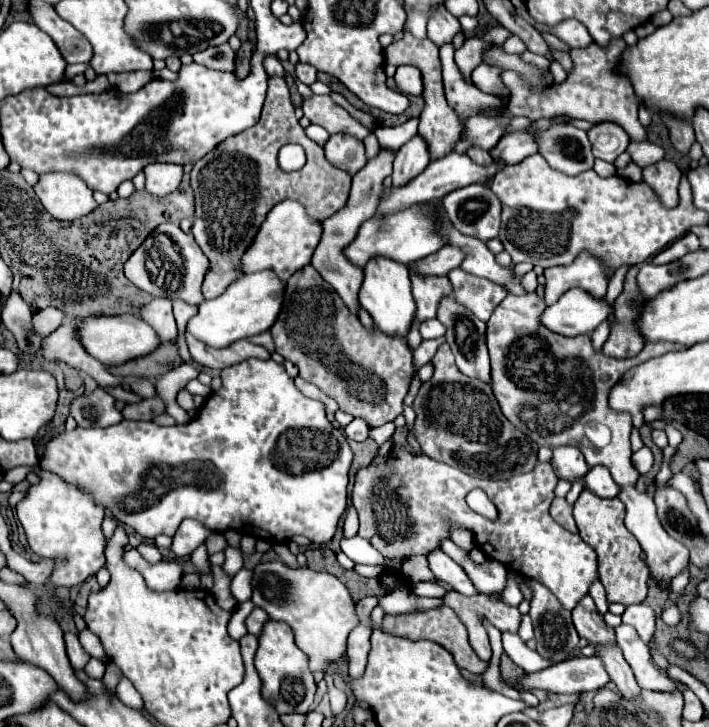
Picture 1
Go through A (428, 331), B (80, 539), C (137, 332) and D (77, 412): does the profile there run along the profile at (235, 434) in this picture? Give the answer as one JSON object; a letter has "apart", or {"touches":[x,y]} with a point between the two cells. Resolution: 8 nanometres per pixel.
{"A":"apart","B":{"touches":[75,484]},"C":"apart","D":{"touches":[100,426]}}

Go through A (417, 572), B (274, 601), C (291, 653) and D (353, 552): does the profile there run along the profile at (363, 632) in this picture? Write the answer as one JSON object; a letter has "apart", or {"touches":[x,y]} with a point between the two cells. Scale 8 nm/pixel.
{"A":"apart","B":{"touches":[347,637]},"C":"apart","D":"apart"}

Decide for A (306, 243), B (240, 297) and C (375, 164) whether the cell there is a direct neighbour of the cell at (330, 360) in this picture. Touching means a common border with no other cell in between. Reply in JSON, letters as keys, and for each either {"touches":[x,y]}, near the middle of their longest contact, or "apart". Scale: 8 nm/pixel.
{"A":{"touches":[298,270]},"B":{"touches":[281,307]},"C":{"touches":[333,288]}}

